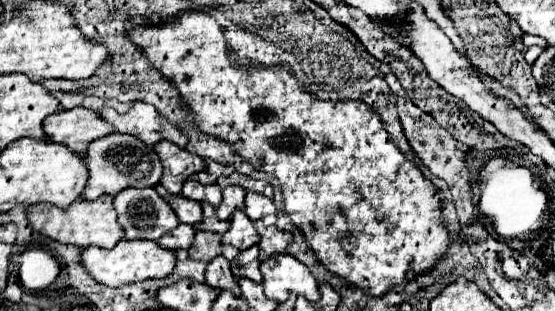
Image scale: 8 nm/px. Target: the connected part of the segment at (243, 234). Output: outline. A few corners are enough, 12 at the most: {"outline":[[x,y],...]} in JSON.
{"outline":[[233,214],[231,228],[221,238],[239,250],[259,242],[253,222]]}

